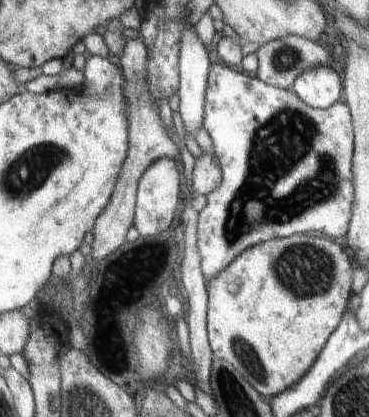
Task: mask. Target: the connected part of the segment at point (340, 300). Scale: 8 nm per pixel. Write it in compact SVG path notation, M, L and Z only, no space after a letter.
M302 233L290 235L289 237L270 239L246 249L226 266L225 269L222 269L217 274L217 277L212 278L206 284L208 293L207 333L213 356L219 359L226 359L230 362L260 396L275 397L284 392L287 388L296 384L308 372L308 369L314 364L320 351L324 348L328 337L339 325L340 319L346 310L348 298L353 294L350 287L352 286L353 269L353 260L347 249L338 245L336 241L332 242L317 234Z

